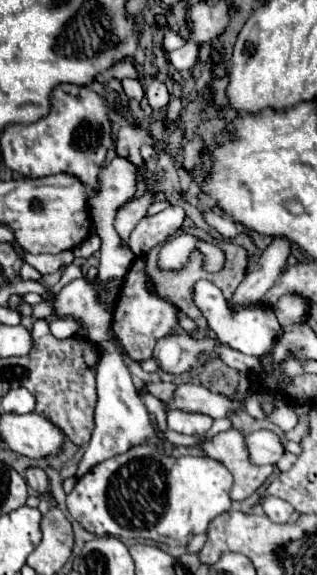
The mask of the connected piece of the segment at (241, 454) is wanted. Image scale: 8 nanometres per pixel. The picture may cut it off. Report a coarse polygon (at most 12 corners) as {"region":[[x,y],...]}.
{"region":[[237,429],[217,433],[199,449],[231,471],[233,501],[253,495],[273,473],[251,465]]}

